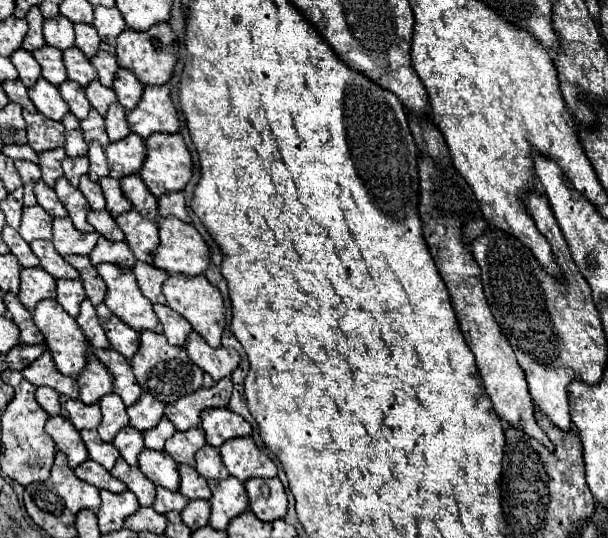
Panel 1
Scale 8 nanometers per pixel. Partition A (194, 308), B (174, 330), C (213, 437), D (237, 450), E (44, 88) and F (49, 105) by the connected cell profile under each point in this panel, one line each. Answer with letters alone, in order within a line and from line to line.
A
B
C
D
E F

